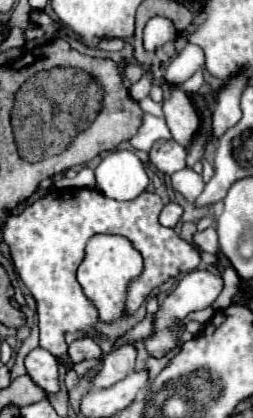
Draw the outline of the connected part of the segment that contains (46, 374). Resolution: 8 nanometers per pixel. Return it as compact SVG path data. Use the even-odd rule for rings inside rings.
M34 349L26 355L24 359L26 373L30 379L46 391L46 395L54 395L60 389L60 379L58 379L58 359L50 355L46 349Z

